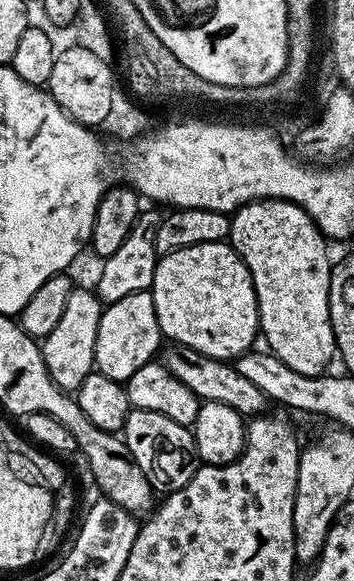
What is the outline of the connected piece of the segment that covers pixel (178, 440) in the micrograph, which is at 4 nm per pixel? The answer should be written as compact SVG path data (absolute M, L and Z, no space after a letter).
M130 409L125 421L123 437L129 455L135 460L135 464L139 464L139 468L143 468L143 476L147 476L154 491L178 490L187 484L187 480L191 480L191 476L195 476L199 459L190 427L175 424L175 420L167 420L167 416L159 416L159 412Z

